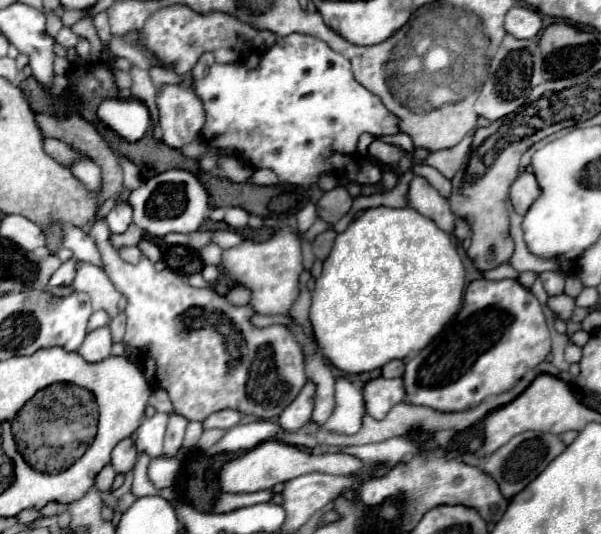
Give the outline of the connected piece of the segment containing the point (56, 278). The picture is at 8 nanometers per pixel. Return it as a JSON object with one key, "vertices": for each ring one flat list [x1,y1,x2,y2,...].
{"vertices":[[68,260,68,262,64,262,64,264,52,274,48,286,68,286,68,284,74,280,74,274,76,274,74,260]]}

